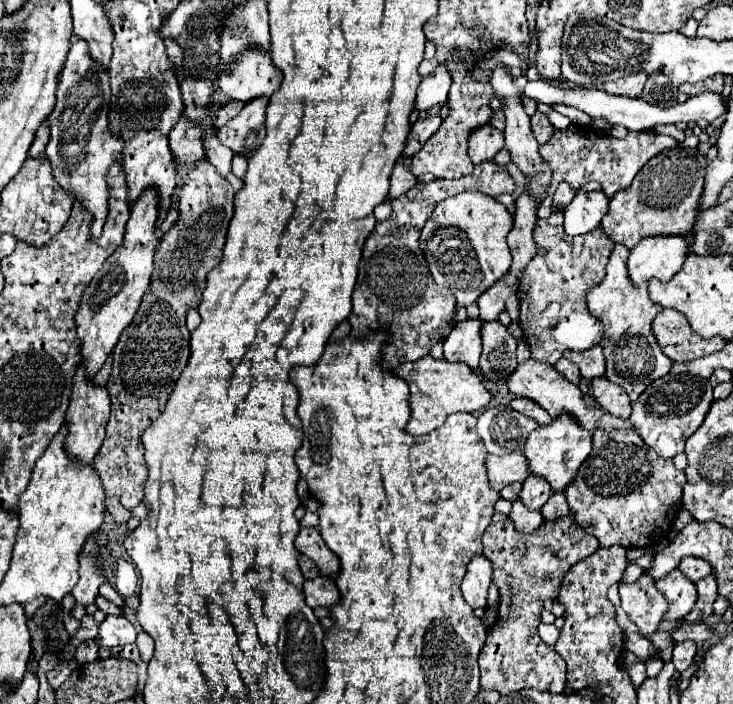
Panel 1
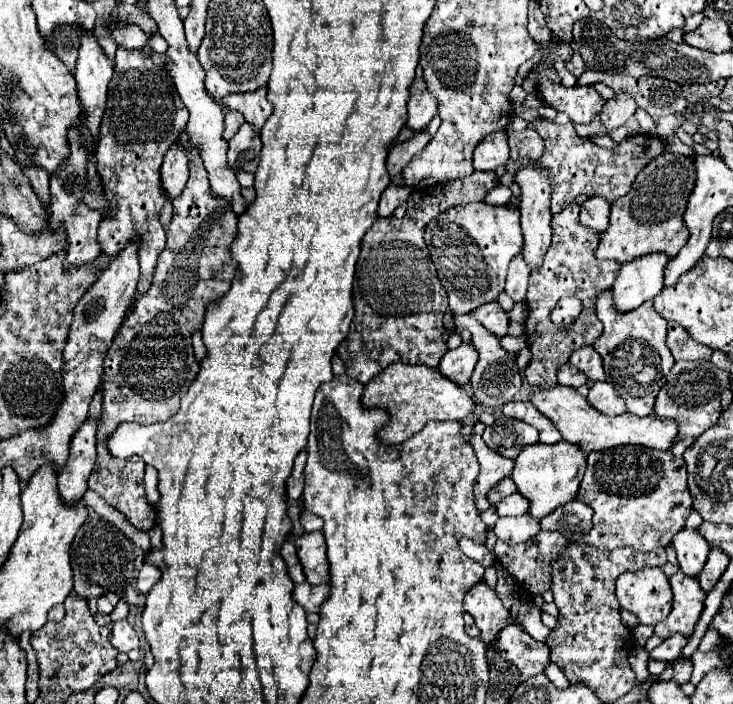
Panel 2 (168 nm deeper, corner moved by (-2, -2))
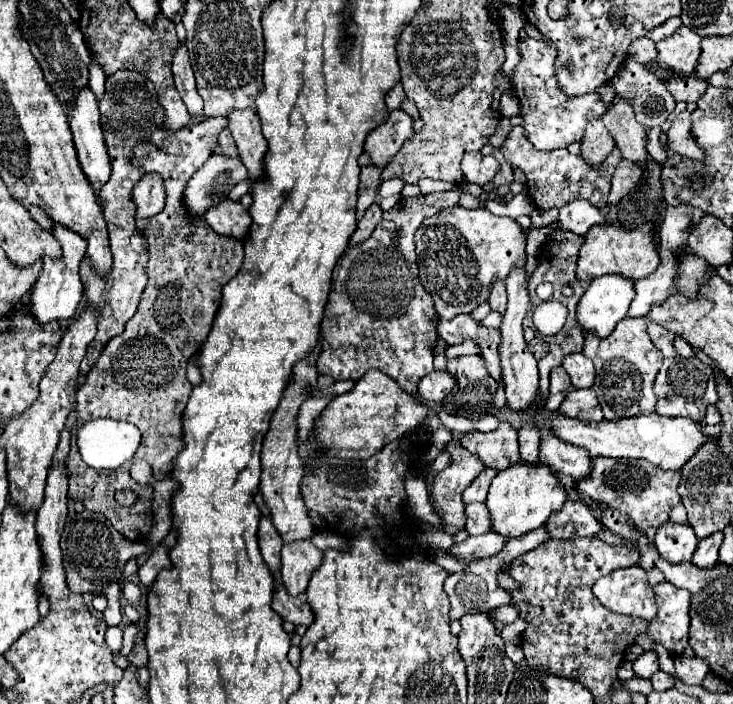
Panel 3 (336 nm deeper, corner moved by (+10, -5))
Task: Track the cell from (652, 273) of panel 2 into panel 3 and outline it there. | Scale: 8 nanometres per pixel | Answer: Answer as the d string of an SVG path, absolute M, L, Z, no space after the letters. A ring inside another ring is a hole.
M600 276L580 298L576 318L584 330L594 330L598 336L606 338L628 314L632 296L632 280L624 280L624 276Z

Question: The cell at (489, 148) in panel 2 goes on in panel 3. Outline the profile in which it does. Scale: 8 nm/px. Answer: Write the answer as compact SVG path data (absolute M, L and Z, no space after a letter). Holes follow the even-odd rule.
M468 152L462 160L462 174L468 182L476 182L484 186L494 178L494 174L500 170L500 164L494 156L484 156L480 152Z

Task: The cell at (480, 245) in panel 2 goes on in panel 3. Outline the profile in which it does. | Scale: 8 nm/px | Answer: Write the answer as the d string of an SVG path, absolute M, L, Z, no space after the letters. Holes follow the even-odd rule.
M454 206L438 212L424 220L416 230L414 240L420 282L434 298L438 316L446 320L458 314L470 314L478 304L488 300L490 288L496 280L504 280L512 266L526 262L526 242L520 224L508 216L494 216L486 208L466 210Z

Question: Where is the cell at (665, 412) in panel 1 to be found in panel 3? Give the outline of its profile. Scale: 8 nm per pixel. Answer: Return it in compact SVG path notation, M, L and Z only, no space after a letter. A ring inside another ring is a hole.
M666 358L656 380L654 380L654 394L658 398L656 410L660 416L684 416L696 422L704 422L708 404L716 404L716 376L712 376L712 368L704 366L698 358Z

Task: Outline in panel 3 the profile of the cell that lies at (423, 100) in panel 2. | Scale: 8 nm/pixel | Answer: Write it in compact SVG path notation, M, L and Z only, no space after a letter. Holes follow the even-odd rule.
M392 110L388 120L368 134L364 150L372 156L376 166L386 166L392 156L414 134L414 118L404 110Z

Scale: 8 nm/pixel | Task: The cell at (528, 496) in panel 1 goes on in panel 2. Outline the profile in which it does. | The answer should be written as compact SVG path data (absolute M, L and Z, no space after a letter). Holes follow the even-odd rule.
M514 493L514 495L504 497L500 503L492 507L498 517L518 517L518 515L524 515L524 509L528 509L528 501L524 501L520 493Z

